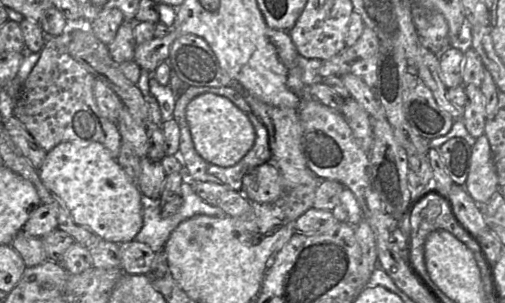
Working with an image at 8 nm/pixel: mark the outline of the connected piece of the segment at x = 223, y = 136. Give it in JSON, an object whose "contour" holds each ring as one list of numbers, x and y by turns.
{"contour":[[214,93,196,96,186,108,186,119,194,147,208,163,234,166,254,145,256,133,248,116,224,96]]}

